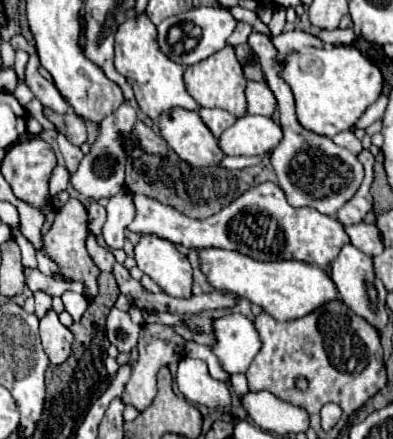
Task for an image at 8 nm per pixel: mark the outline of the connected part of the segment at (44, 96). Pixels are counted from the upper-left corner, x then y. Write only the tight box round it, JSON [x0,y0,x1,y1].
[24,54,70,114]

